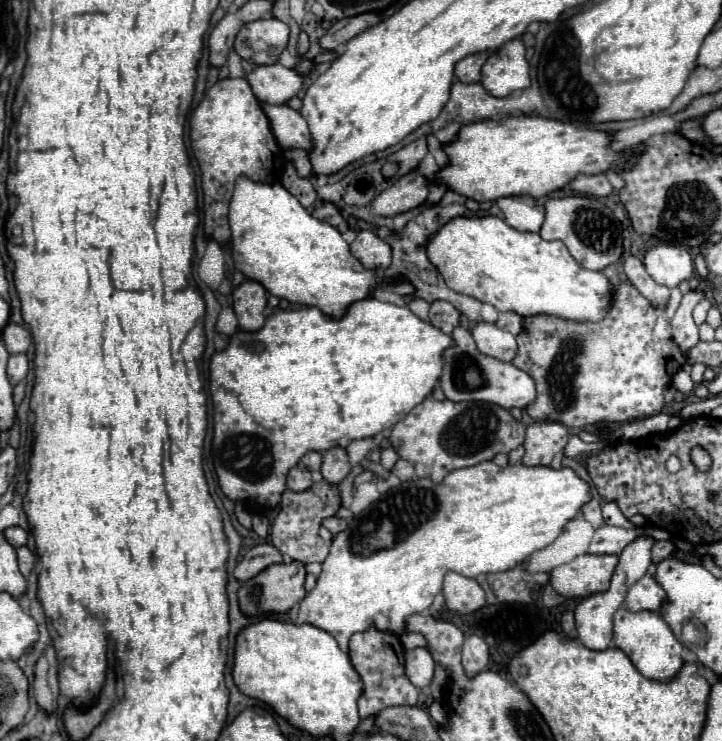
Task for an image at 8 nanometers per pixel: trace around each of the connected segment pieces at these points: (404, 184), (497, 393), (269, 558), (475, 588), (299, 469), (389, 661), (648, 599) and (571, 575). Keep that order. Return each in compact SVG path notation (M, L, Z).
M410 171L408 175L400 177L392 187L382 191L372 203L370 213L392 217L404 211L410 211L418 205L422 205L428 197L428 181L418 171Z
M456 327L452 333L456 347L444 351L444 373L440 377L440 387L450 401L486 401L500 405L504 409L524 409L536 399L536 387L532 377L522 369L516 369L512 363L498 361L494 357L482 355L468 329Z
M260 543L256 547L252 547L244 557L242 561L236 565L234 569L234 577L238 581L248 581L252 579L256 573L264 571L268 565L274 565L274 563L282 563L282 555L280 551L270 545L270 543Z
M448 573L444 579L444 597L446 607L456 613L474 613L484 607L484 589L476 583L476 579L468 579L460 573Z
M296 465L294 469L290 469L290 473L288 473L290 491L304 491L310 485L312 485L312 477L310 477L310 471L304 469L304 465Z
M374 627L364 633L356 633L350 639L350 661L364 683L364 693L358 699L358 709L362 719L366 719L368 715L376 715L378 711L392 705L416 705L418 689L406 679L400 643L396 651L396 643L390 641L388 633L382 633Z
M646 573L640 581L636 581L624 599L624 607L632 611L660 611L660 605L664 601L666 593L664 589L656 583L652 573Z
M580 555L570 563L550 571L550 585L562 597L588 597L602 593L610 585L612 571L618 563L616 555Z

